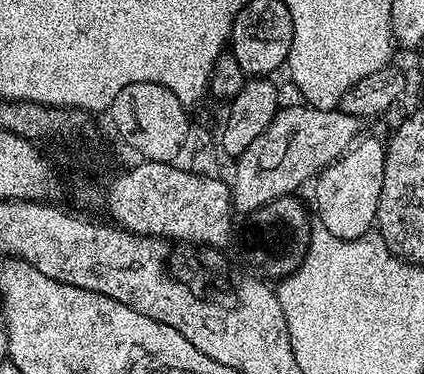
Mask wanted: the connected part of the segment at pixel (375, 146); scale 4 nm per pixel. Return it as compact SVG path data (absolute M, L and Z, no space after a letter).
M363 137L341 159L318 174L313 185L317 219L329 233L345 240L355 240L373 229L377 221L385 165L385 143L376 138Z

